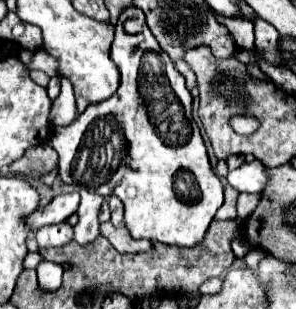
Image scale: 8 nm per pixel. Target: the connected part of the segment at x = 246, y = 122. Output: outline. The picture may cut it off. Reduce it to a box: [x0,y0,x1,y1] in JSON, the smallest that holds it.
[229,114,259,136]

